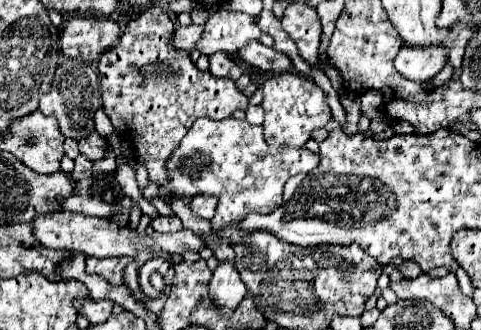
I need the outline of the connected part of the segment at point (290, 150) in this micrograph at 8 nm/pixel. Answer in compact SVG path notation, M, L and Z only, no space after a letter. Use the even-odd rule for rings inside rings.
M198 119L196 127L188 131L180 147L174 151L168 161L170 183L168 187L156 187L152 181L144 189L144 197L160 197L172 201L174 197L190 199L202 193L216 195L218 209L212 219L216 231L224 229L230 223L242 221L250 213L272 213L280 207L284 183L296 173L308 173L318 167L320 157L306 147L272 147L264 141L262 127L254 127L244 119Z

